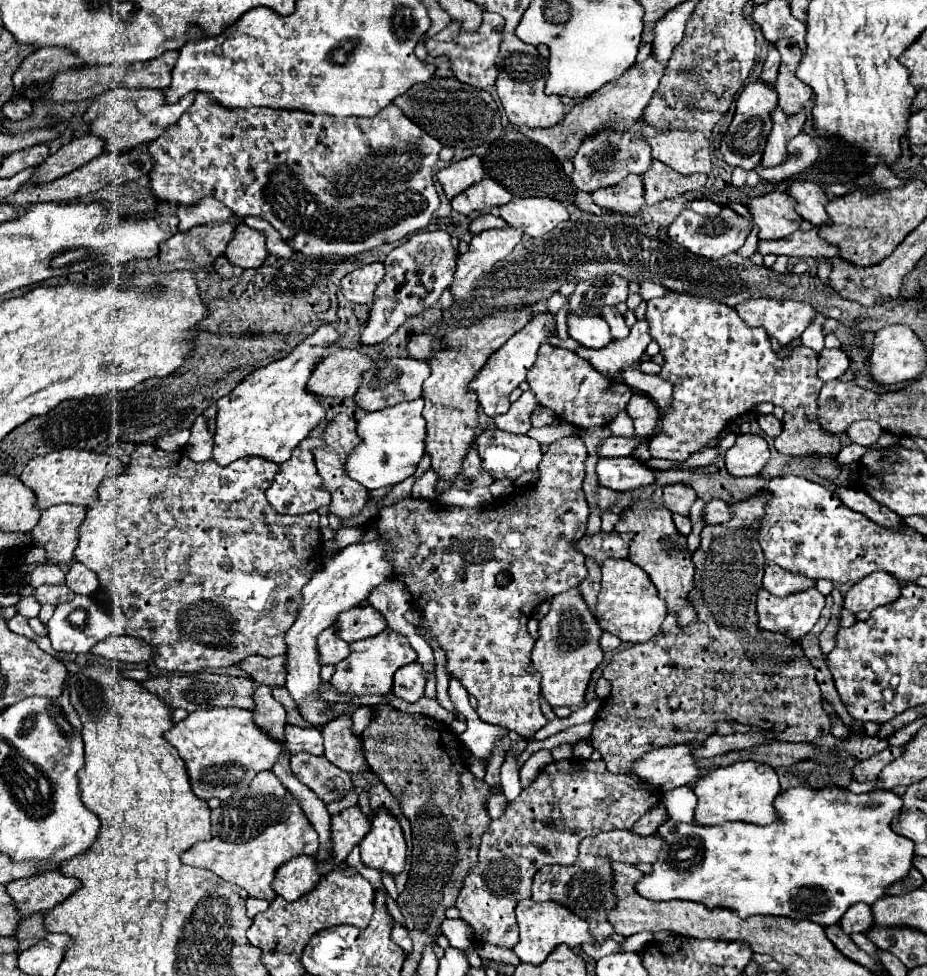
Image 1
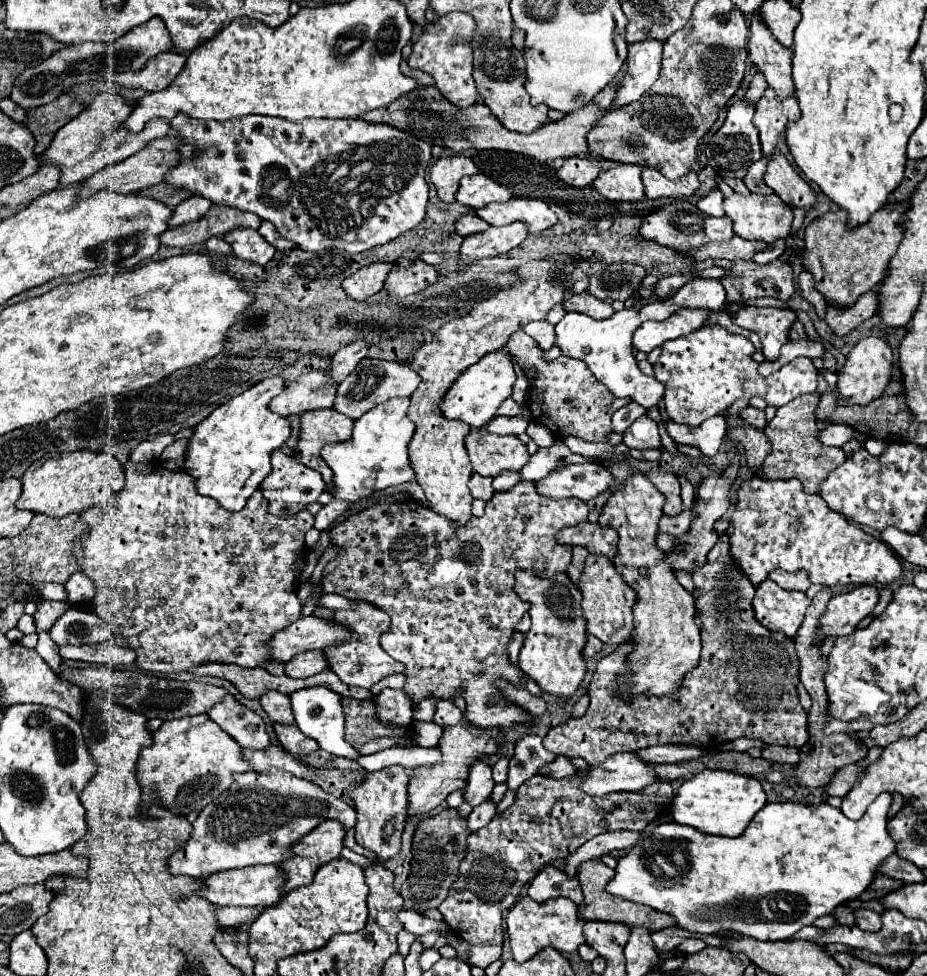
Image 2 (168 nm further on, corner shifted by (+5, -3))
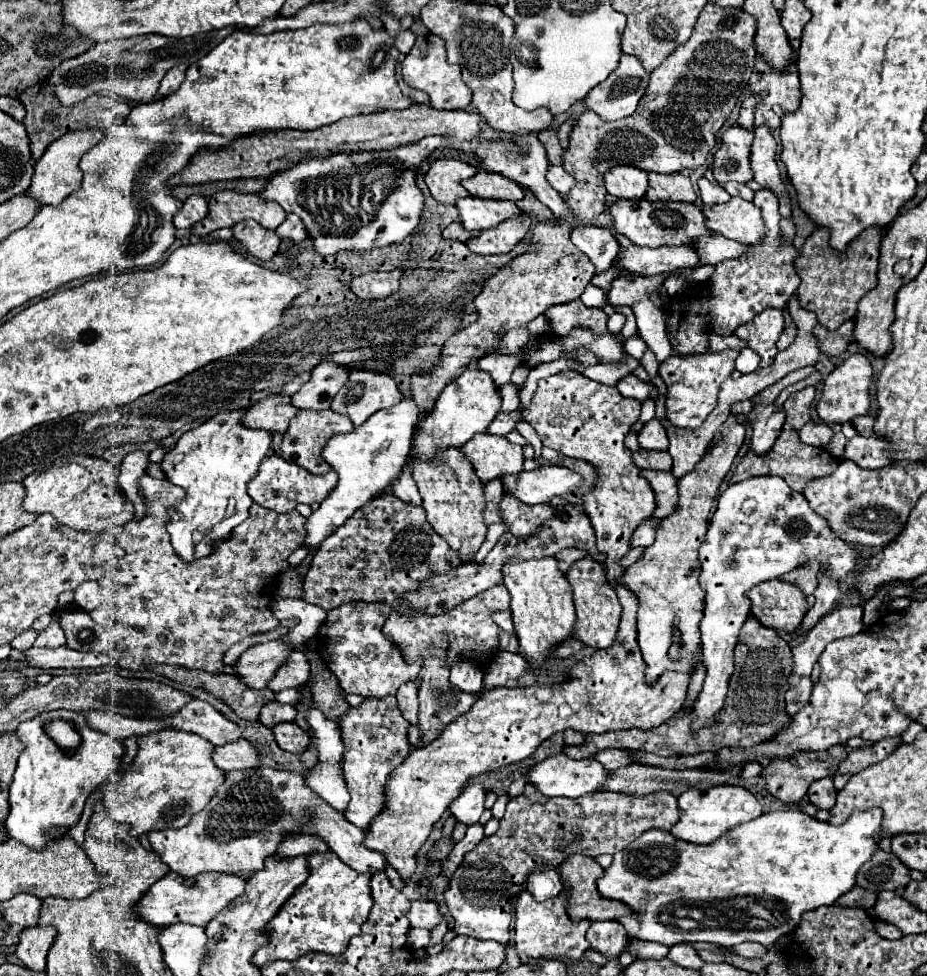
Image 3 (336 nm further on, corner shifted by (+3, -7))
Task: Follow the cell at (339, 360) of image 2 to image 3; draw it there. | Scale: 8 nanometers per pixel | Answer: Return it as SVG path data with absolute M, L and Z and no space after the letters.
M319 363L311 371L311 379L291 395L291 405L297 409L329 409L335 393L345 385L349 377L349 369L333 363Z

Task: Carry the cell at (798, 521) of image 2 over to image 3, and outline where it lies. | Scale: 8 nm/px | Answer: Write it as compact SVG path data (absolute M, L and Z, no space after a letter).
M751 477L737 485L729 485L717 501L717 511L711 519L705 545L701 545L701 565L703 571L699 575L699 585L705 591L705 617L701 621L701 641L703 641L703 665L707 669L707 677L699 697L693 703L693 721L691 731L699 731L701 727L709 727L715 723L715 717L723 709L729 677L733 673L733 649L739 639L739 629L745 619L751 615L751 605L747 591L757 583L777 579L783 573L789 573L801 567L807 559L817 559L819 563L827 563L827 575L841 581L845 579L857 565L857 551L841 541L829 525L825 525L823 517L817 517L805 497L793 491L783 477Z

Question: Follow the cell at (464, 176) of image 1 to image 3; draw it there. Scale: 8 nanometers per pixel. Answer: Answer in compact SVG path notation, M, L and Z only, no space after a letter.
M437 159L429 165L429 171L425 173L425 183L437 201L455 205L457 199L469 195L467 189L463 189L461 181L473 177L473 173L477 173L477 167L465 161Z

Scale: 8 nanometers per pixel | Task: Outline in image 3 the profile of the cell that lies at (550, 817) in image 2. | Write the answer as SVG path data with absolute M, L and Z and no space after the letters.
M527 785L525 791L507 803L505 817L499 821L499 829L495 835L485 837L473 851L469 851L463 863L457 867L455 875L449 881L449 889L443 893L445 903L449 907L451 917L455 919L455 931L459 935L471 935L475 939L493 939L497 943L509 943L509 925L513 919L513 903L517 895L523 891L529 873L543 867L559 867L565 857L573 853L581 853L587 857L597 857L601 853L617 853L631 841L635 841L641 833L649 829L665 829L679 821L677 799L667 793L651 793L645 797L629 797L623 793L589 793L585 797L567 799L567 797L545 797L533 785Z

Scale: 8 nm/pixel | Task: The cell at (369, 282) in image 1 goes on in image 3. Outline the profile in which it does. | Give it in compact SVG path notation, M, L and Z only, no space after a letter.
M399 269L393 271L373 271L351 281L351 291L359 299L383 299L399 289Z

